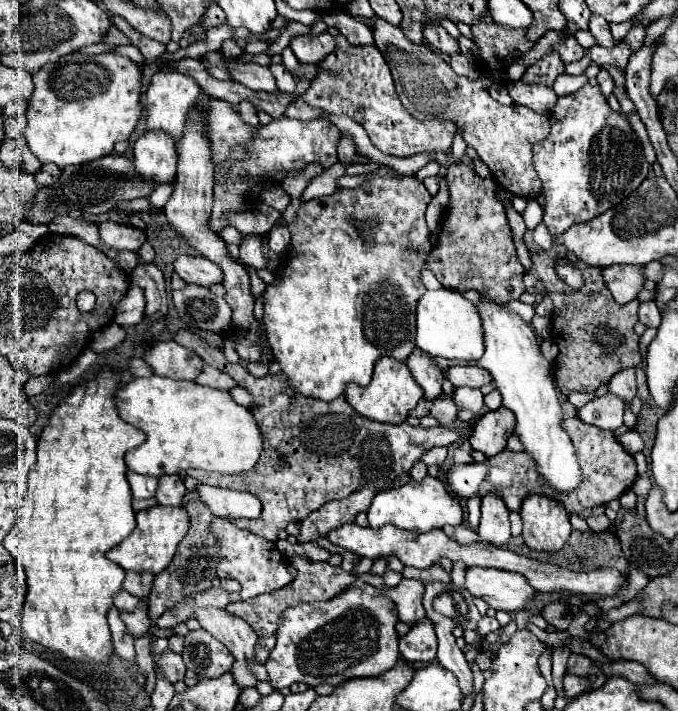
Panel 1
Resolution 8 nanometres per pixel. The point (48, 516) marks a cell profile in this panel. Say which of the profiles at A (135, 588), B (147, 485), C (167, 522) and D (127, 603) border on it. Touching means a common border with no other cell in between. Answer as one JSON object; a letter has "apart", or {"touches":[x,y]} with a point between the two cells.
{"A":{"touches":[123,580]},"B":{"touches":[128,483]},"C":{"touches":[119,543]},"D":{"touches":[114,594]}}

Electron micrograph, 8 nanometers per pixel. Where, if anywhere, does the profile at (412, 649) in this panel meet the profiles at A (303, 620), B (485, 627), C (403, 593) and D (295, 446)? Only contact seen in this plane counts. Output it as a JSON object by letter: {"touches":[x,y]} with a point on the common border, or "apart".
{"A":{"touches":[398,647]},"B":"apart","C":{"touches":[418,620]},"D":"apart"}

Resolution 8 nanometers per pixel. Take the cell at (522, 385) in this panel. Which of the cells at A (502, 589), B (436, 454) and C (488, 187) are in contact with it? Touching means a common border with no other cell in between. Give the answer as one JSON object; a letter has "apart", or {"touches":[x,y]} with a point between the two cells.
{"A":"apart","B":"apart","C":{"touches":[493,300]}}

